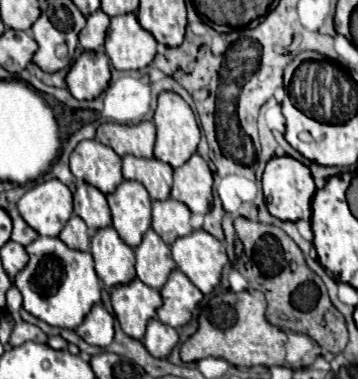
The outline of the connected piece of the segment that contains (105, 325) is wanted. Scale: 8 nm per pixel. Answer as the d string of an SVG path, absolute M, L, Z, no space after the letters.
M96 303L84 321L76 327L76 333L90 345L106 347L114 339L114 319L102 303Z

